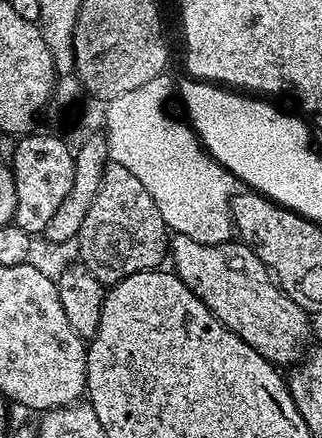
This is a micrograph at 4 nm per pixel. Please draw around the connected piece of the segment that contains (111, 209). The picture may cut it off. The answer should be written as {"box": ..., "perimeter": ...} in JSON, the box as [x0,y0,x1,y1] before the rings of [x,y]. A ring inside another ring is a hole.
{"box":[76,161,168,288],"perimeter":[[[111,161],[107,165],[104,176],[100,180],[100,192],[96,192],[96,200],[92,200],[88,212],[84,216],[84,224],[80,224],[80,232],[76,239],[76,247],[78,246],[78,254],[81,265],[88,268],[88,272],[92,272],[92,276],[96,276],[96,280],[100,280],[103,287],[109,288],[115,286],[120,280],[124,280],[128,276],[132,276],[136,272],[144,272],[145,270],[156,270],[163,265],[162,261],[168,258],[168,227],[164,216],[160,216],[160,208],[156,208],[156,200],[152,200],[152,196],[148,196],[148,188],[144,188],[144,184],[140,184],[140,180],[136,180],[136,176],[132,176],[132,172],[128,172],[128,168],[124,168],[119,162]]]}

